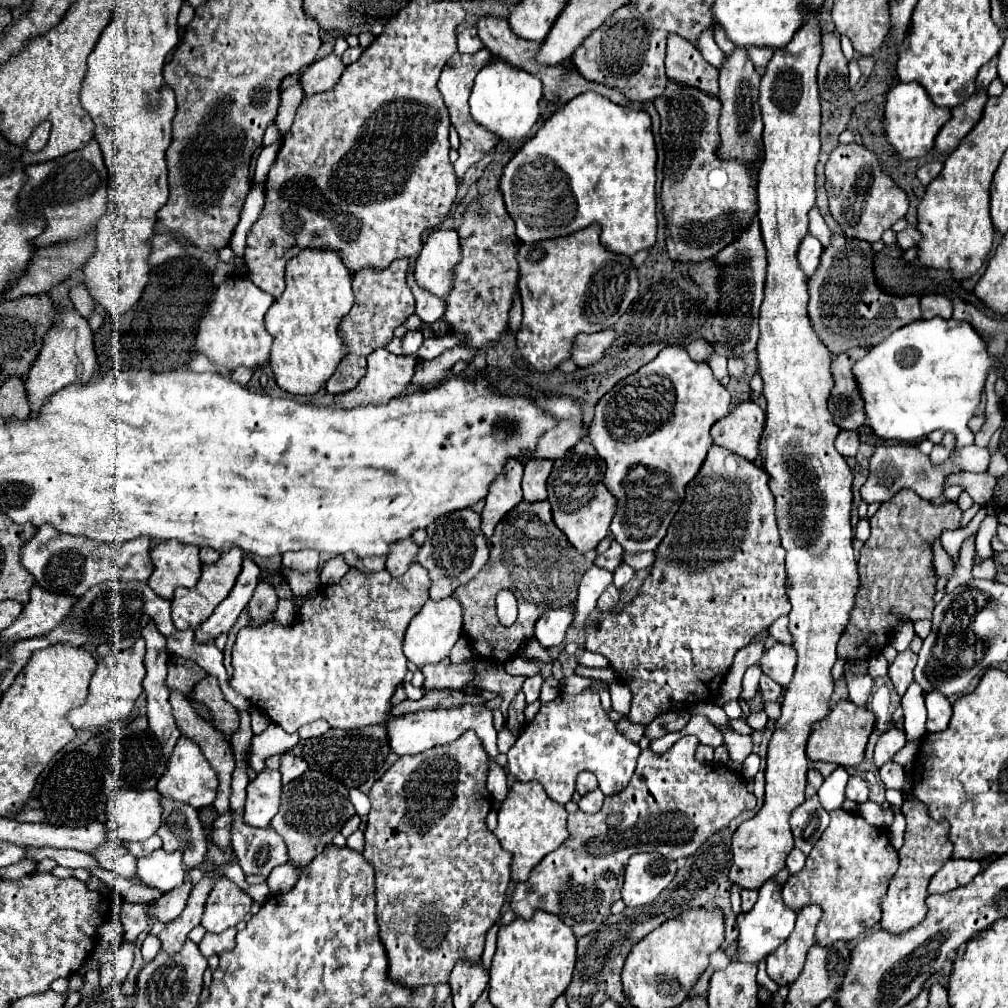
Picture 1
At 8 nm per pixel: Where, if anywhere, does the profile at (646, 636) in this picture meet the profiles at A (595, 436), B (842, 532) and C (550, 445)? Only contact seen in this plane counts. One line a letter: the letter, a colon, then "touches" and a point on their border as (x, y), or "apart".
A: touches (683, 497)
B: touches (779, 538)
C: apart

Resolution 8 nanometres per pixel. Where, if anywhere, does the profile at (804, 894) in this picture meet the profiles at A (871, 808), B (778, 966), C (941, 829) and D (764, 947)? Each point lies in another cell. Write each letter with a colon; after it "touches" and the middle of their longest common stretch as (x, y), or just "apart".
A: touches (868, 822)
B: touches (818, 920)
C: touches (888, 886)
D: touches (785, 903)

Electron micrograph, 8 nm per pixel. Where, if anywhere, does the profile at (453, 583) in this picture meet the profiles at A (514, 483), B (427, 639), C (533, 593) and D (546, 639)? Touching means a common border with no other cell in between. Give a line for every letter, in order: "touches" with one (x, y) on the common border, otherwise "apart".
A: touches (480, 528)
B: touches (440, 599)
C: touches (478, 572)
D: apart

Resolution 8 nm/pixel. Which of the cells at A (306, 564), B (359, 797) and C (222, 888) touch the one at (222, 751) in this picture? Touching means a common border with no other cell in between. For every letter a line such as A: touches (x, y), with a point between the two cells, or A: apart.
A: apart
B: apart
C: apart

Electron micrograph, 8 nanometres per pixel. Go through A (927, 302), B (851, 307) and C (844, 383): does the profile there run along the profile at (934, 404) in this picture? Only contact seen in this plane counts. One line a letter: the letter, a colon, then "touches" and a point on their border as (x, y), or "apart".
A: touches (938, 317)
B: touches (894, 330)
C: touches (857, 386)

